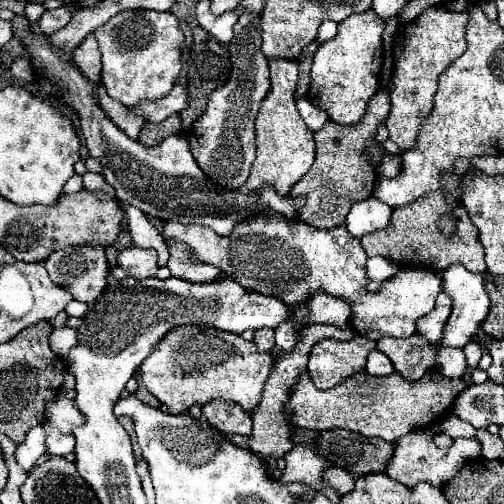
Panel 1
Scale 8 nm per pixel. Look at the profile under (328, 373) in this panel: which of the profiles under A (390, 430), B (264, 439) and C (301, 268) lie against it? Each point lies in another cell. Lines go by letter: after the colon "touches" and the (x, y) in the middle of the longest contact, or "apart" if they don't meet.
A: touches (334, 384)
B: touches (321, 340)
C: touches (366, 338)

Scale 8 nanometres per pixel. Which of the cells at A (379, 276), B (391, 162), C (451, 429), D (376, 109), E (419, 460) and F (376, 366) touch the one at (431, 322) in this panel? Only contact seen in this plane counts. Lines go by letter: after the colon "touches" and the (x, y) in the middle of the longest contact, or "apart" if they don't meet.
A: apart
B: apart
C: apart
D: apart
E: apart
F: apart

